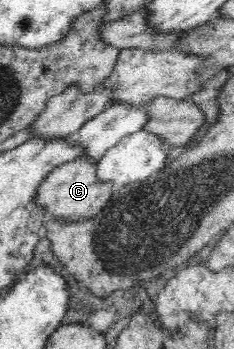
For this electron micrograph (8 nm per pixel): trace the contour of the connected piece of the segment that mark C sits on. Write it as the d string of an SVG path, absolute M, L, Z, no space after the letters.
M79 158L63 164L50 172L49 176L41 182L33 196L37 211L45 212L53 223L72 224L85 223L93 216L100 214L102 208L113 198L115 187L110 183L101 183L97 179L97 164Z

